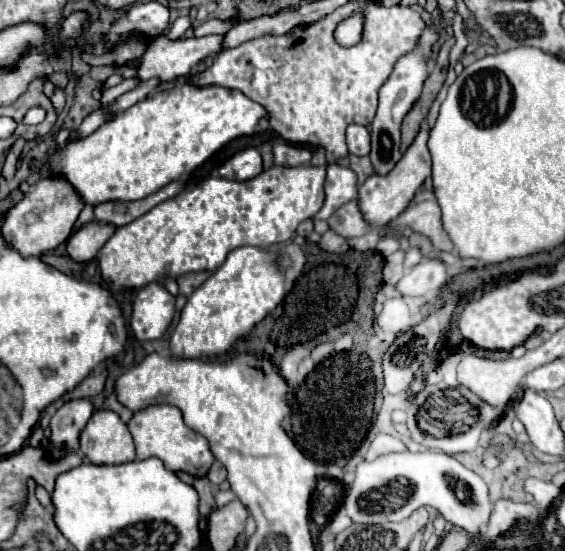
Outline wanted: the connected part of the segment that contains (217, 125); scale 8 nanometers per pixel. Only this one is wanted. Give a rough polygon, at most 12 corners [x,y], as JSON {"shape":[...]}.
{"shape":[[175,84],[51,156],[87,204],[141,200],[267,112]]}

